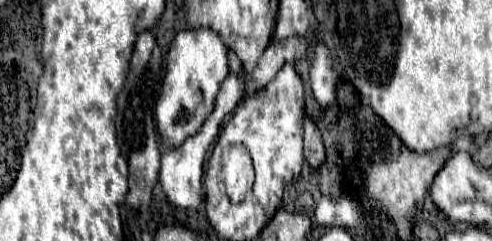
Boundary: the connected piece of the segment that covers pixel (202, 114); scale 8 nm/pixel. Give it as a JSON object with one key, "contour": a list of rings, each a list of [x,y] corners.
{"contour":[[[183,29],[167,51],[167,69],[155,103],[155,123],[165,149],[181,147],[189,137],[197,135],[205,119],[215,107],[219,83],[229,75],[227,47],[211,29]]]}

